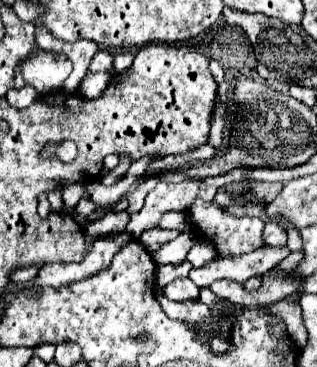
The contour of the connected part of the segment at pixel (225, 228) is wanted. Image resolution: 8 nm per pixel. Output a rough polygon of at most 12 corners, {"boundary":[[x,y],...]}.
{"boundary":[[202,199],[188,217],[220,257],[262,247],[264,221]]}

